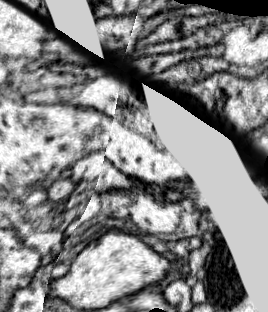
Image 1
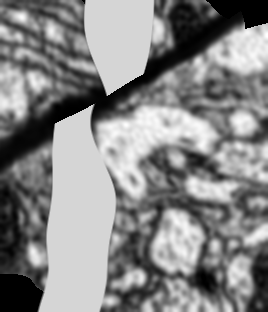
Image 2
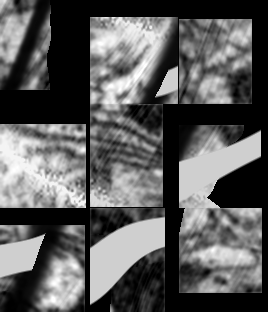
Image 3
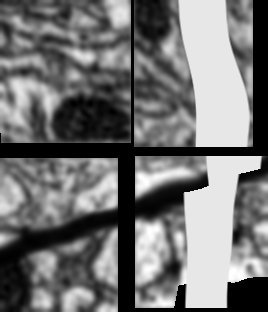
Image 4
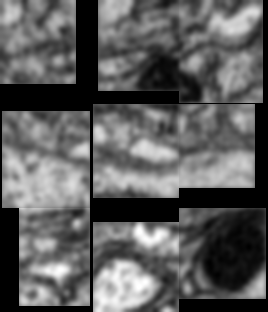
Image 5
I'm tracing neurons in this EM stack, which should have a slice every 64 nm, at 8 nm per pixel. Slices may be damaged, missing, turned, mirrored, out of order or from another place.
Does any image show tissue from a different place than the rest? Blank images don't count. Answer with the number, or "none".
none

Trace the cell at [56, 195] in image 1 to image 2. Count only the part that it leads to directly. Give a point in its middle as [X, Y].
[258, 204]

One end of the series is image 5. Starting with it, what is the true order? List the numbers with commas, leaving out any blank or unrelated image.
5, 1, 4, 3, 2

